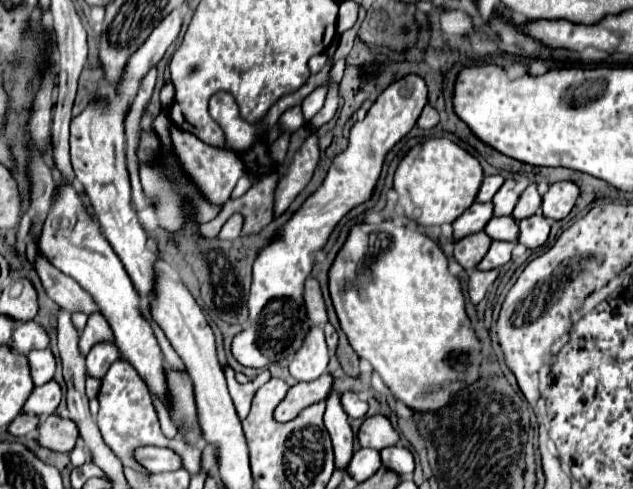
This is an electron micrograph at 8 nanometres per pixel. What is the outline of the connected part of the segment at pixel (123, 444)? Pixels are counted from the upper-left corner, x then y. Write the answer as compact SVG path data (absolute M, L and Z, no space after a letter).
M117 359L101 381L97 425L103 435L103 441L113 449L113 453L121 459L121 463L127 467L133 467L137 471L143 471L143 473L147 473L147 471L141 469L141 465L137 465L137 461L133 461L133 453L131 453L133 449L137 449L141 445L157 445L157 447L169 447L179 453L179 449L183 447L181 439L179 441L167 439L163 435L163 431L159 429L159 419L153 409L149 389L145 387L145 381L141 381L137 371L125 359Z

